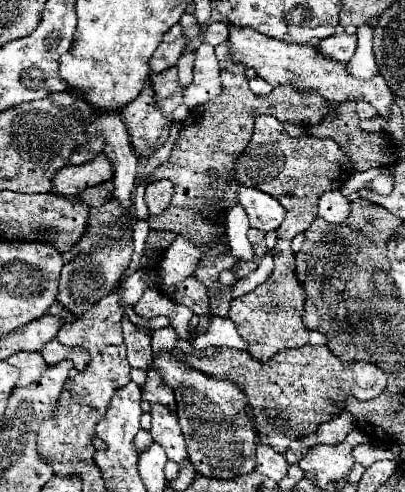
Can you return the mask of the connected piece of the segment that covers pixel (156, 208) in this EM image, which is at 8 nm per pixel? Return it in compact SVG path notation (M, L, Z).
M157 180L155 184L147 184L145 202L147 202L149 214L161 214L167 208L167 204L171 202L173 192L175 192L175 188L173 188L171 180Z

